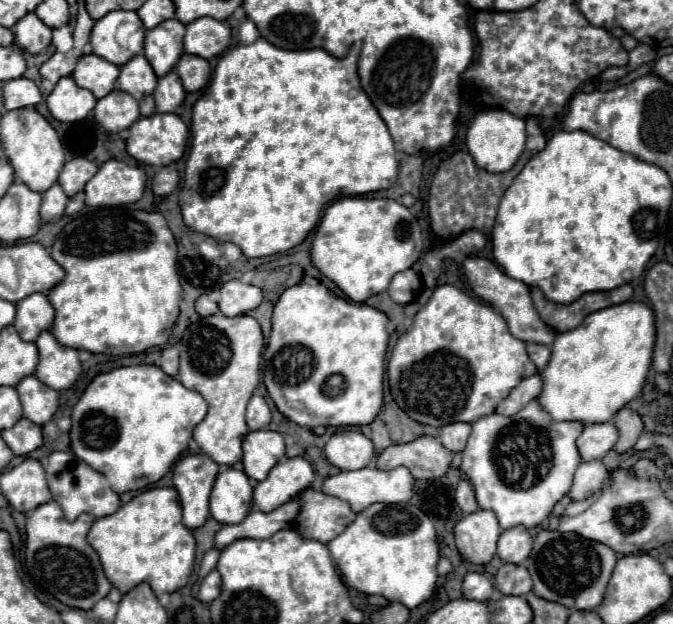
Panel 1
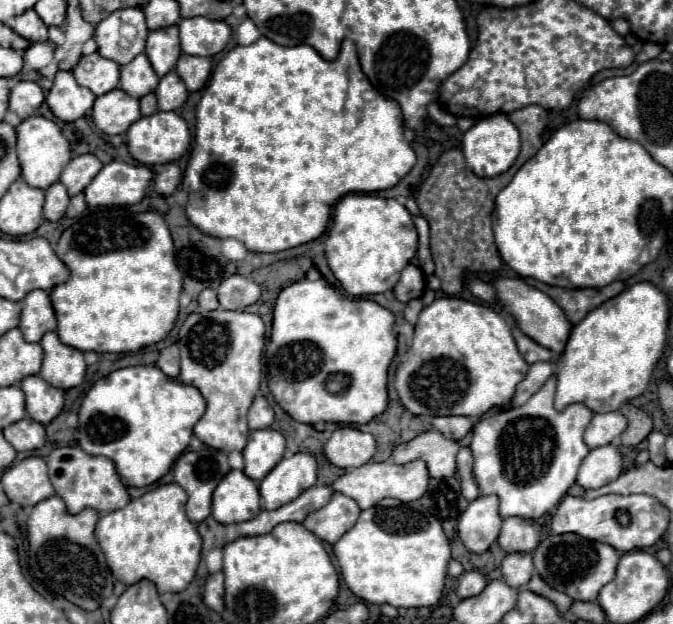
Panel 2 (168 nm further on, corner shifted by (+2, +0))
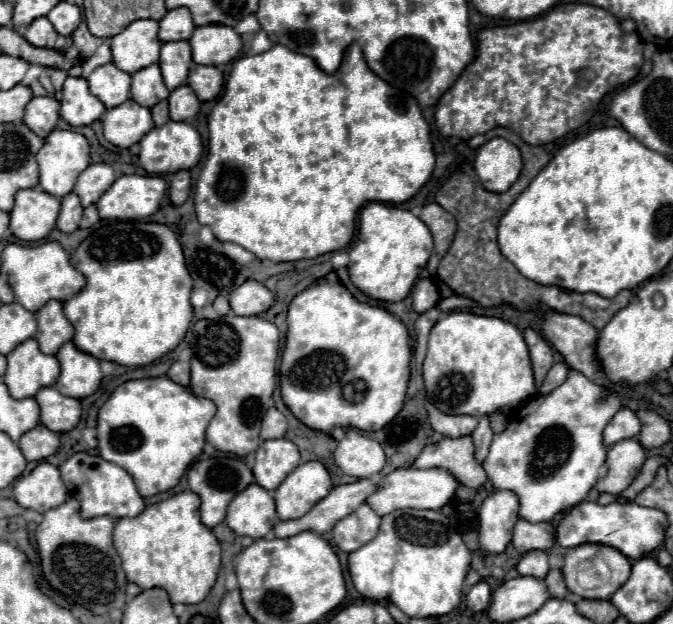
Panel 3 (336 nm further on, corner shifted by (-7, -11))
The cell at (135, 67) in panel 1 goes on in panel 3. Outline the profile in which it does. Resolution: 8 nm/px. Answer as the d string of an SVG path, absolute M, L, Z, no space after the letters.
M152 64L132 74L132 100L136 100L140 106L152 108L160 100L168 98L168 94L170 92L162 80L158 64Z

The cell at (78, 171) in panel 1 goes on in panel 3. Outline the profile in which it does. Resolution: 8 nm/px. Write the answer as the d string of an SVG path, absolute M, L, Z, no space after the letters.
M90 164L76 182L74 192L80 196L84 208L90 204L96 204L98 198L112 186L112 182L116 180L116 174L112 170L112 166L108 164Z

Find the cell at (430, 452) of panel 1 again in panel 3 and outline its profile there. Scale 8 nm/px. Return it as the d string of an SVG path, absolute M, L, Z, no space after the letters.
M472 436L460 438L442 438L438 444L426 446L414 462L416 468L446 468L450 470L460 484L470 488L480 488L482 482L482 464L474 460Z

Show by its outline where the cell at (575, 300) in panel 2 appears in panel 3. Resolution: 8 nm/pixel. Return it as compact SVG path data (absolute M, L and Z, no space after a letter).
M500 128L500 136L504 136L506 140L510 140L524 158L524 166L520 172L520 178L502 194L494 194L482 188L478 176L474 170L468 170L468 166L458 168L440 188L440 192L436 194L436 202L448 210L456 222L458 222L458 232L456 238L448 250L448 254L444 256L444 260L438 266L438 278L448 284L456 294L466 296L466 298L474 298L480 306L500 306L500 304L510 304L512 308L520 310L520 312L528 312L528 310L536 310L538 304L548 306L554 312L562 312L562 314L574 314L584 318L586 322L590 322L596 330L602 330L604 324L608 324L608 320L622 310L624 306L628 306L628 302L632 300L632 292L630 290L622 290L620 294L616 294L614 298L602 298L598 294L580 294L580 292L572 292L572 290L564 290L558 286L542 286L536 284L528 278L524 278L512 262L508 262L500 250L498 250L498 222L500 218L508 212L508 208L512 206L512 202L518 198L518 194L530 184L532 178L536 178L536 174L548 164L550 156L542 146L530 146L524 140L520 140L520 136L516 136L512 130L508 128Z

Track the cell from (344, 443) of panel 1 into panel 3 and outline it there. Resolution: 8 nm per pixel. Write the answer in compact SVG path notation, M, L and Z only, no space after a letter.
M354 428L346 430L346 436L338 442L338 448L334 450L334 460L344 474L354 478L374 476L386 464L382 446Z

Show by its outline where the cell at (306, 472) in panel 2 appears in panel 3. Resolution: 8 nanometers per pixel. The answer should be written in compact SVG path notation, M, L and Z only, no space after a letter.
M318 460L300 464L286 480L274 490L276 510L280 520L296 520L312 510L332 488L326 466Z

